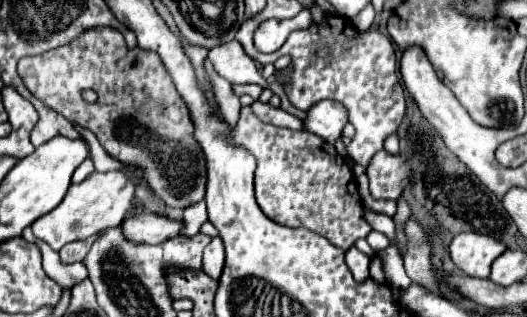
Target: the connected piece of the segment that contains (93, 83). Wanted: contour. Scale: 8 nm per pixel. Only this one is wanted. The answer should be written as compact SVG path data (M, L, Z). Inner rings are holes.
M98 26L98 28L84 30L80 36L76 36L76 40L72 40L66 46L54 48L40 56L22 58L18 62L18 74L24 86L36 98L40 98L44 104L54 108L66 120L76 122L88 128L90 132L94 132L98 142L110 156L114 156L122 164L140 164L140 168L146 172L148 186L154 190L158 198L166 202L166 206L184 210L186 206L204 198L206 160L202 156L202 150L198 148L198 142L192 136L194 126L188 108L184 100L178 96L174 82L170 80L158 54L140 48L128 50L124 36L118 30L110 26ZM84 88L92 88L98 94L98 100L94 104L84 102L84 98L80 96Z

